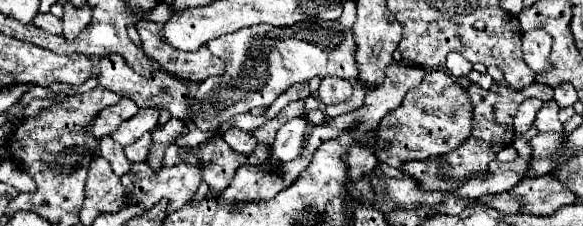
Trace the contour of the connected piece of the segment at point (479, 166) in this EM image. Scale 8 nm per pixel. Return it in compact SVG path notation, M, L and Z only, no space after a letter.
M471 83L467 87L471 103L473 103L473 127L469 139L465 139L463 147L457 147L457 151L449 151L449 155L437 155L433 159L421 159L421 163L405 163L405 167L399 167L403 175L409 175L417 179L417 183L425 191L455 191L461 187L473 173L483 171L489 161L497 159L497 153L511 145L515 139L513 131L513 117L517 113L517 107L529 99L529 97L539 97L545 95L545 99L553 99L553 87L547 87L543 83L531 83L525 89L511 89L507 85L493 85L491 89L481 89L479 85Z

